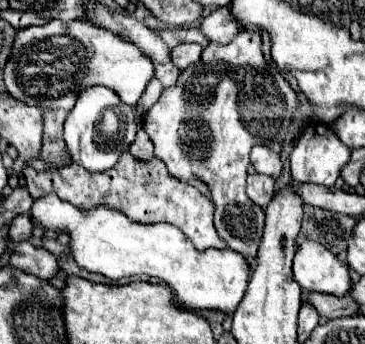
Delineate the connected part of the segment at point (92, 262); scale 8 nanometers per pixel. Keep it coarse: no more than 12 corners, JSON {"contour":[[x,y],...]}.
{"contour":[[54,194],[44,228],[110,280],[150,276],[190,310],[234,314],[250,266],[180,228]]}

